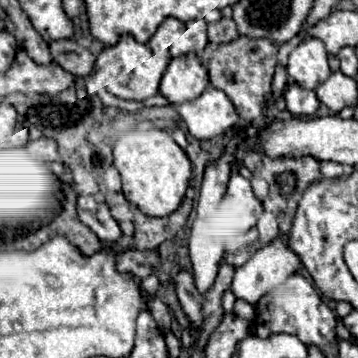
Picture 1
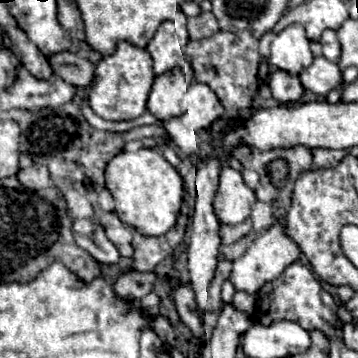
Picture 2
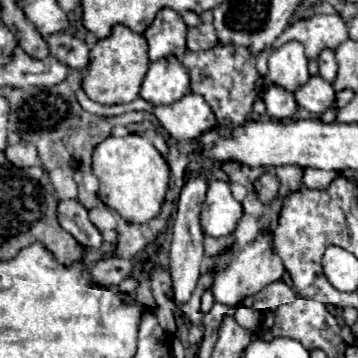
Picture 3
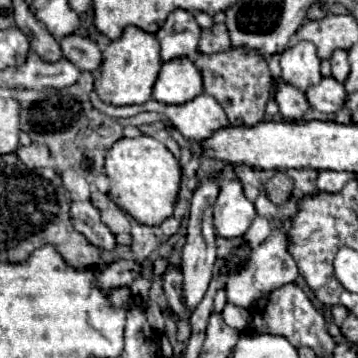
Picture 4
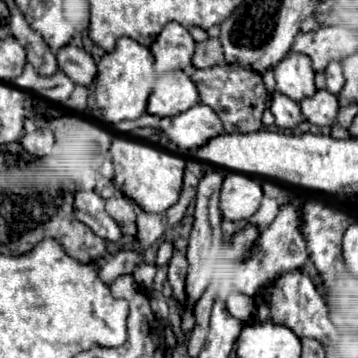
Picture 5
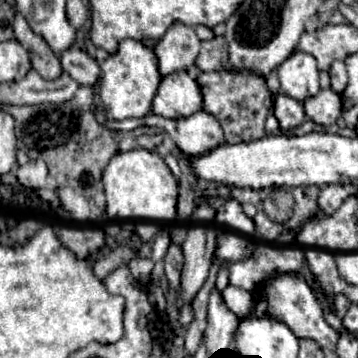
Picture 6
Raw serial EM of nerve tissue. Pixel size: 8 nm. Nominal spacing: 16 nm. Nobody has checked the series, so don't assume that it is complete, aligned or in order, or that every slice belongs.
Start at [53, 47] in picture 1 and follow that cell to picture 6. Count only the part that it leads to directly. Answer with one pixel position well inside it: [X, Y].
[81, 66]

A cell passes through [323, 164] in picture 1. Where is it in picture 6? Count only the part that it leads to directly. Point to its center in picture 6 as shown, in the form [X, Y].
[331, 197]

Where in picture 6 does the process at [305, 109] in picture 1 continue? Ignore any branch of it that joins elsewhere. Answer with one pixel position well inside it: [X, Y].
[290, 114]

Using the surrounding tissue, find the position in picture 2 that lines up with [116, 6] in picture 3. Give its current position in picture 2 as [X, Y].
[117, 21]

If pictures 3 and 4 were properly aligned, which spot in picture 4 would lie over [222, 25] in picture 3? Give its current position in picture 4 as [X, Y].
[234, 26]

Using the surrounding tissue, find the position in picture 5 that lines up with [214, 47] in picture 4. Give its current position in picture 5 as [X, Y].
[208, 61]

